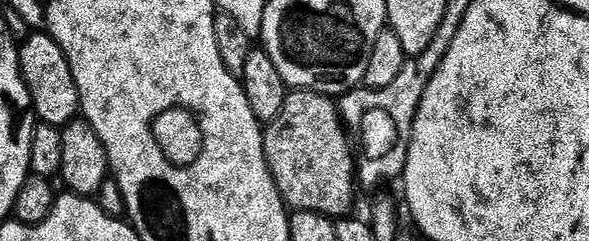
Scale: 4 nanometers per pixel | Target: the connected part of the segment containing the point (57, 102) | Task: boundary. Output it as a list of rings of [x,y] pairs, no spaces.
[[[36,31],[28,40],[19,44],[20,72],[28,86],[32,98],[32,111],[40,123],[49,123],[58,128],[63,128],[70,121],[74,121],[81,114],[80,90],[74,81],[74,73],[70,73],[70,61],[45,31]]]

